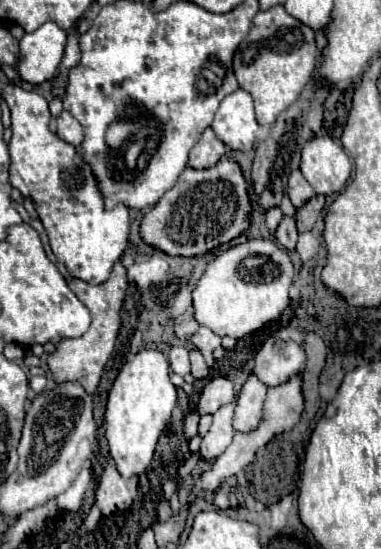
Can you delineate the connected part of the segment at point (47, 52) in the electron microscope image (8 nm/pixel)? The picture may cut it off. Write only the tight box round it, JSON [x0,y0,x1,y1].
[17,22,67,84]

